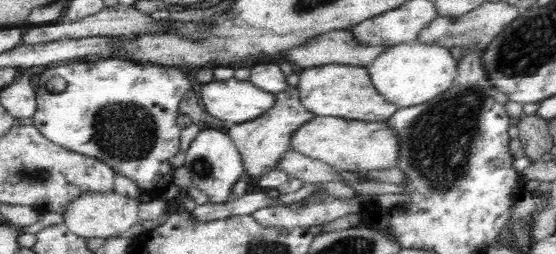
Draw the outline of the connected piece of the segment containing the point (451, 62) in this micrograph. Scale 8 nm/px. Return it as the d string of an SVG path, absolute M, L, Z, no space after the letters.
M412 42L394 44L384 48L367 67L375 89L384 98L398 107L411 107L432 101L446 92L457 75L458 61L452 56L450 48L439 44Z

